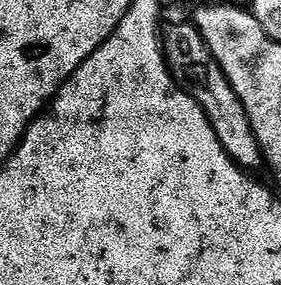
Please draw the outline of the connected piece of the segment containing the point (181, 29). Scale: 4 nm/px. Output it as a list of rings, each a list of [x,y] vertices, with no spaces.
[[[191,21],[171,24],[168,22],[162,28],[161,34],[163,57],[172,79],[199,102],[231,160],[244,171],[255,173],[259,166],[264,166],[263,150],[260,149],[253,133],[253,125],[249,121],[249,113],[245,113],[245,105],[241,105],[233,85],[229,83],[221,65],[213,57],[203,34]]]

